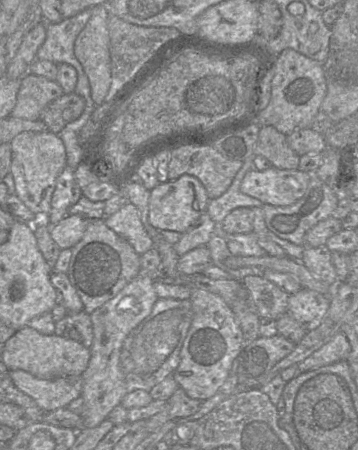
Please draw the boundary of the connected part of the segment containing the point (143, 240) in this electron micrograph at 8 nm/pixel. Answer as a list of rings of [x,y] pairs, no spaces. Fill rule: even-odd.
[[[132,203],[125,204],[104,221],[110,229],[125,239],[139,255],[154,247],[153,240],[141,222],[140,213]]]

